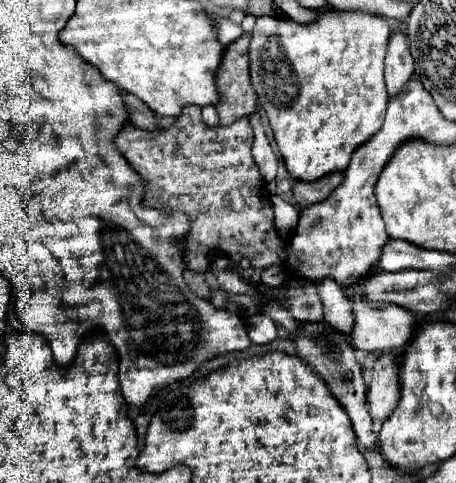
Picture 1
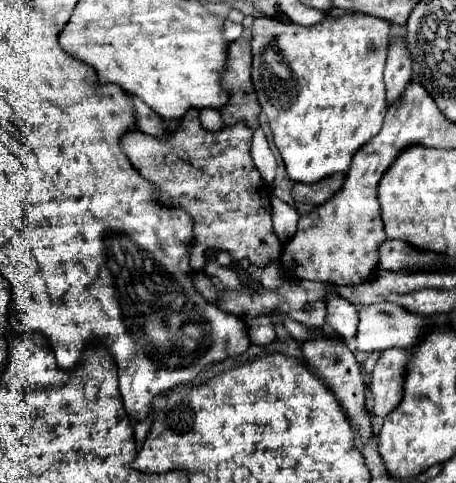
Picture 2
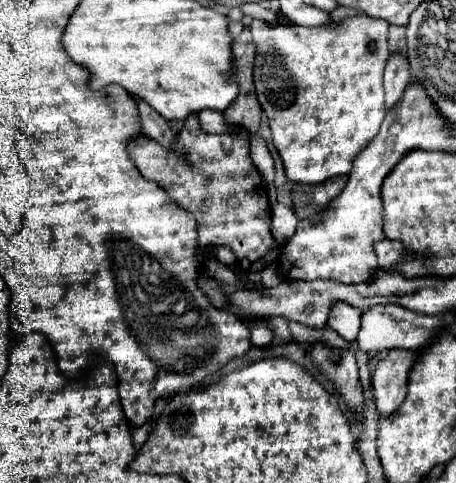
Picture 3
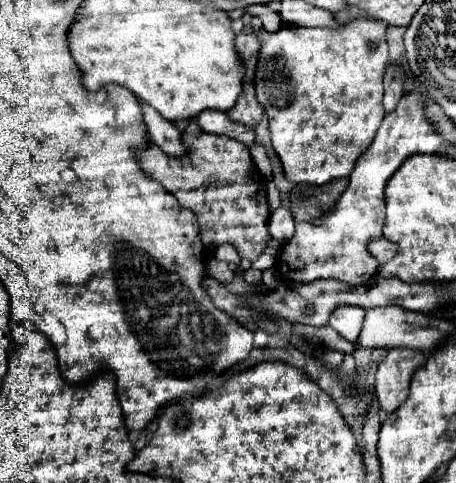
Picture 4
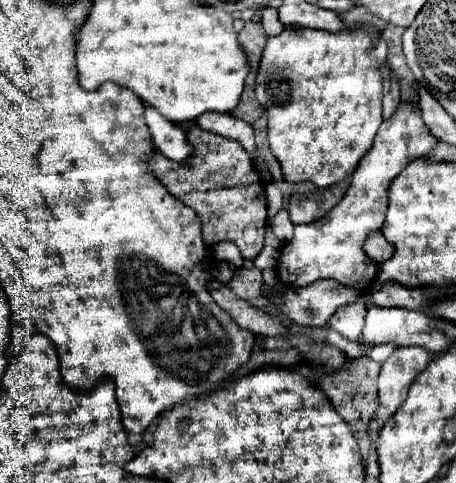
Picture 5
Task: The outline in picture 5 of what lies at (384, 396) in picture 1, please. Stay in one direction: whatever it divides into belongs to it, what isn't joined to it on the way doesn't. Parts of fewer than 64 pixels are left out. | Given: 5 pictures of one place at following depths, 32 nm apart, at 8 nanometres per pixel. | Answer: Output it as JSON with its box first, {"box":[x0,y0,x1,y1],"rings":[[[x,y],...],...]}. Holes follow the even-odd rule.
{"box":[378,348,432,412],"rings":[[[396,348],[378,374],[380,404],[390,412],[396,412],[408,396],[412,378],[428,366],[428,360],[432,360],[432,354],[424,348]]]}

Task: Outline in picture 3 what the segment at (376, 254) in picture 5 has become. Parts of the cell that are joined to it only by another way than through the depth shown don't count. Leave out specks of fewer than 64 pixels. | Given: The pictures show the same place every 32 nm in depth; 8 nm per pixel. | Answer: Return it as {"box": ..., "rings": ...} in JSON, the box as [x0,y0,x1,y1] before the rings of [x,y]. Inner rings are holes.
{"box":[376,240,406,268],"rings":[[[382,240],[380,244],[376,244],[376,254],[380,268],[392,268],[396,262],[400,262],[406,256],[406,250],[402,242]]]}

